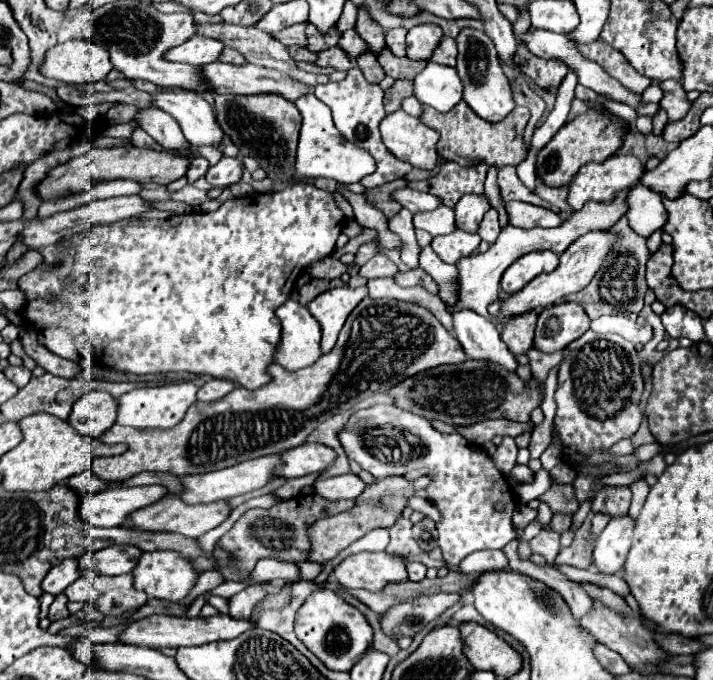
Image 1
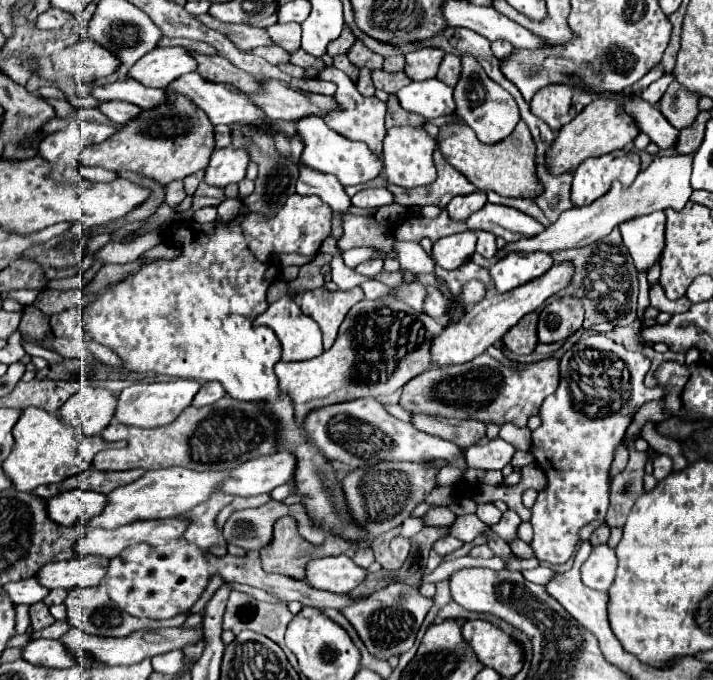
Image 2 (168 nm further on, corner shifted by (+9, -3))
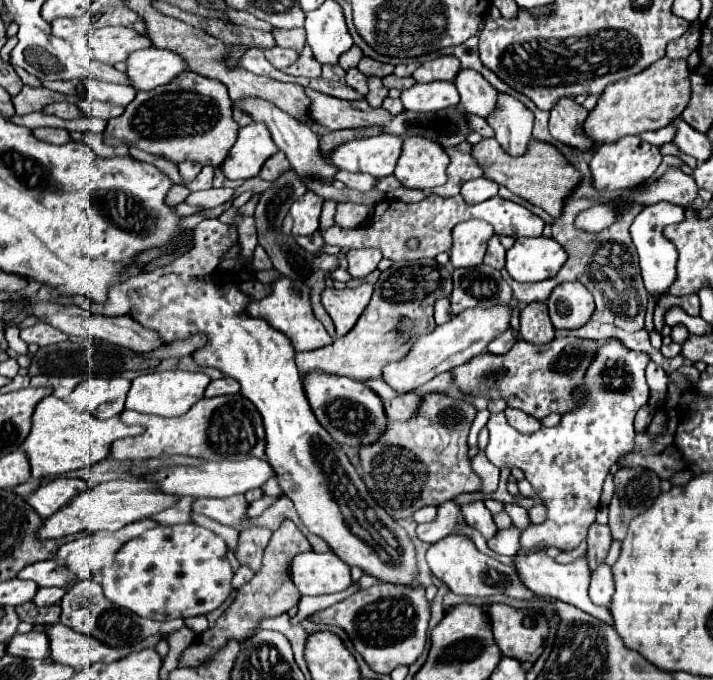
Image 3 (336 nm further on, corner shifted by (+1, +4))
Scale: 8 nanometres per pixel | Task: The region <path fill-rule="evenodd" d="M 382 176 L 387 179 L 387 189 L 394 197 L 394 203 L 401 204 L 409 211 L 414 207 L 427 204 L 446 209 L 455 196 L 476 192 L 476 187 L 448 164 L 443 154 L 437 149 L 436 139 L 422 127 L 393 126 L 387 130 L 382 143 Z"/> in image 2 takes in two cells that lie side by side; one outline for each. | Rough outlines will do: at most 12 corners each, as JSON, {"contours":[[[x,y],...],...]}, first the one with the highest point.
{"contours":[[[393,126],[382,143],[382,176],[401,188],[436,180],[436,139]],[[439,149],[438,175],[411,189],[387,184],[394,203],[409,211],[427,204],[446,209],[455,196],[476,192]]]}

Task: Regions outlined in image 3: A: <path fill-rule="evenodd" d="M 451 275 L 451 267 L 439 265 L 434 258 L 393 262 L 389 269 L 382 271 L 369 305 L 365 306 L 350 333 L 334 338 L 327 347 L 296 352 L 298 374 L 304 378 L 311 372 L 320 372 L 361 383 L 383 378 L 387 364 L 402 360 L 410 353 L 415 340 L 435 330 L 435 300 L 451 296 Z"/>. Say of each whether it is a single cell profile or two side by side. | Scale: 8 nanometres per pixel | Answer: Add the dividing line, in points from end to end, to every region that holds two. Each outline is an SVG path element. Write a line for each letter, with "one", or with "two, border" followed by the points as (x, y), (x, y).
A: one

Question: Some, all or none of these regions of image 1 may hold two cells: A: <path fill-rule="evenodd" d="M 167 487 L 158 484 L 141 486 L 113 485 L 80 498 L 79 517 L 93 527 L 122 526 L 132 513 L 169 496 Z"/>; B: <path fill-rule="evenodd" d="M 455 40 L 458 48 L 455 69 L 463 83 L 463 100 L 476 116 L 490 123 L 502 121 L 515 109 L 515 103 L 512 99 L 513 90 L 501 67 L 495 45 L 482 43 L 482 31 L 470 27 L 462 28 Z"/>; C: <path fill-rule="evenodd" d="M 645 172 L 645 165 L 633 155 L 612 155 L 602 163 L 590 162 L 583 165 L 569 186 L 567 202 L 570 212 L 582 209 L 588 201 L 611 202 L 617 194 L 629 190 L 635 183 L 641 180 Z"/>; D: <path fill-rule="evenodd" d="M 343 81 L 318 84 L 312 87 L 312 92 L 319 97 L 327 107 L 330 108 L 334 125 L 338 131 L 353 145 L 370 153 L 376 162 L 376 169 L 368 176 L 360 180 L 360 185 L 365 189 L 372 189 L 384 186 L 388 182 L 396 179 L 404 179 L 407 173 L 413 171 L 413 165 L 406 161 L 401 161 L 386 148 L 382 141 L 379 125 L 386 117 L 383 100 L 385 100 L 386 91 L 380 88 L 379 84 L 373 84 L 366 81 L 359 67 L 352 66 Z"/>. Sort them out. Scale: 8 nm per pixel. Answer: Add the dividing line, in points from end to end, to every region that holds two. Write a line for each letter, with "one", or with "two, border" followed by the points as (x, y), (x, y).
A: one
B: one
C: one
D: one

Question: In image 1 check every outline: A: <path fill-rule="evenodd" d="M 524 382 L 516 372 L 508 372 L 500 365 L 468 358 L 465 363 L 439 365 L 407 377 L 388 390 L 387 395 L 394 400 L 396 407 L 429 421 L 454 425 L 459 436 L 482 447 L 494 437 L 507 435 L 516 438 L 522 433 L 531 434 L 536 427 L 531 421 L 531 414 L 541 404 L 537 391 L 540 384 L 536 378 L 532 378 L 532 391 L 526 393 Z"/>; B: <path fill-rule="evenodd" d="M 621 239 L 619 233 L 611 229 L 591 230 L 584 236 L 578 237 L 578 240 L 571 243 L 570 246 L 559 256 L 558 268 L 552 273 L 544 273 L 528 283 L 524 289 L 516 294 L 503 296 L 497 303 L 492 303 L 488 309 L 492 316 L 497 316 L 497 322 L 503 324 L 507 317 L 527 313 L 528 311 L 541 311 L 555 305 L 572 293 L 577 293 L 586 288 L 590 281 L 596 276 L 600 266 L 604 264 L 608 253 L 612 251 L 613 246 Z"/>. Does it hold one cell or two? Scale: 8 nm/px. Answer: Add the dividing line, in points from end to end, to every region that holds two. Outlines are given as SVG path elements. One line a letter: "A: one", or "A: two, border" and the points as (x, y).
A: two, border (530, 421), (518, 421), (499, 417), (457, 428)
B: one

